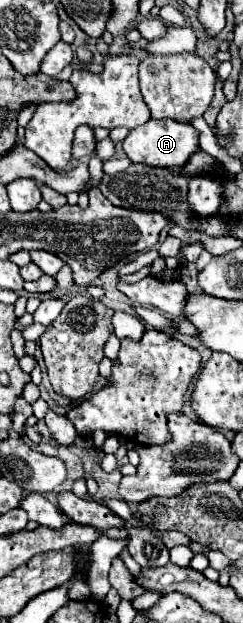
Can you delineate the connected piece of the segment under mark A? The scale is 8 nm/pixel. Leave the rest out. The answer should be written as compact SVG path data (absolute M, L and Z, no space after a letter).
M151 119L145 125L133 129L125 137L123 151L133 163L165 169L181 169L187 163L187 159L195 151L199 151L199 131L189 123L175 123L173 119Z

